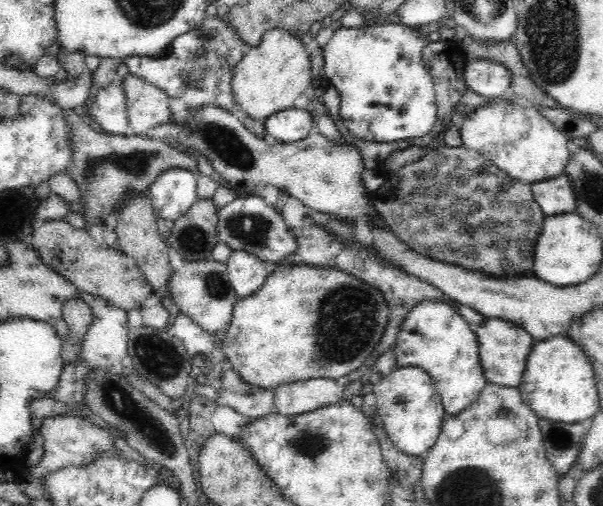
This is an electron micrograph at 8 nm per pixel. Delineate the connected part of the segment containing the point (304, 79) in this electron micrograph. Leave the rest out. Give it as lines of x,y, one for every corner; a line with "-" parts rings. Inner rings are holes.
274,28
266,32
257,47
250,47
234,67
231,90
234,105
248,117
265,121
272,114
292,108
311,82
309,48
289,32

